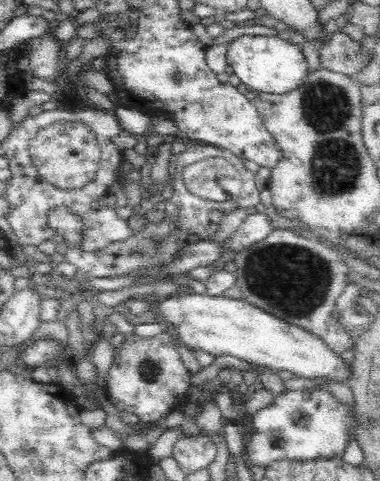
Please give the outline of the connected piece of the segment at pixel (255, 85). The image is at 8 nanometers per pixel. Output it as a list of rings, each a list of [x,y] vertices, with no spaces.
[[[242,35],[228,43],[226,63],[248,90],[264,93],[286,93],[298,84],[309,69],[300,46],[278,36]]]

